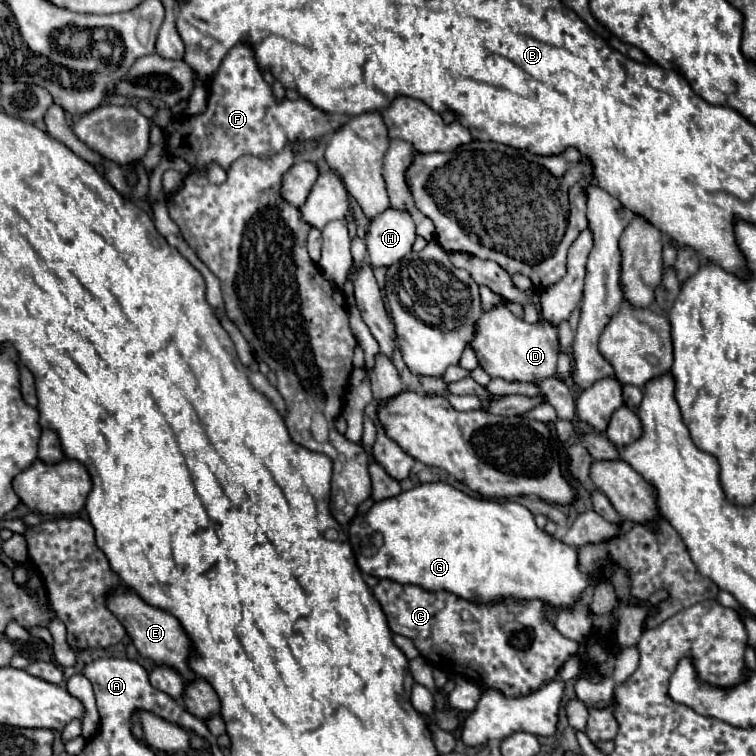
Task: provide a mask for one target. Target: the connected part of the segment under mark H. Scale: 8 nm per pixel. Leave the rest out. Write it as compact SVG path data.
M386 209L378 215L366 235L370 267L390 267L412 251L416 239L414 221L406 211Z

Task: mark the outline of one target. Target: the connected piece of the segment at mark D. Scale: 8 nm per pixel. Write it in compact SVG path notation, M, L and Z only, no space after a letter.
M496 307L494 311L484 311L476 325L476 335L472 339L480 367L490 377L500 377L504 381L526 381L536 383L556 375L558 361L558 325L552 325L544 317L538 323L526 323L524 319L512 315L506 307Z

